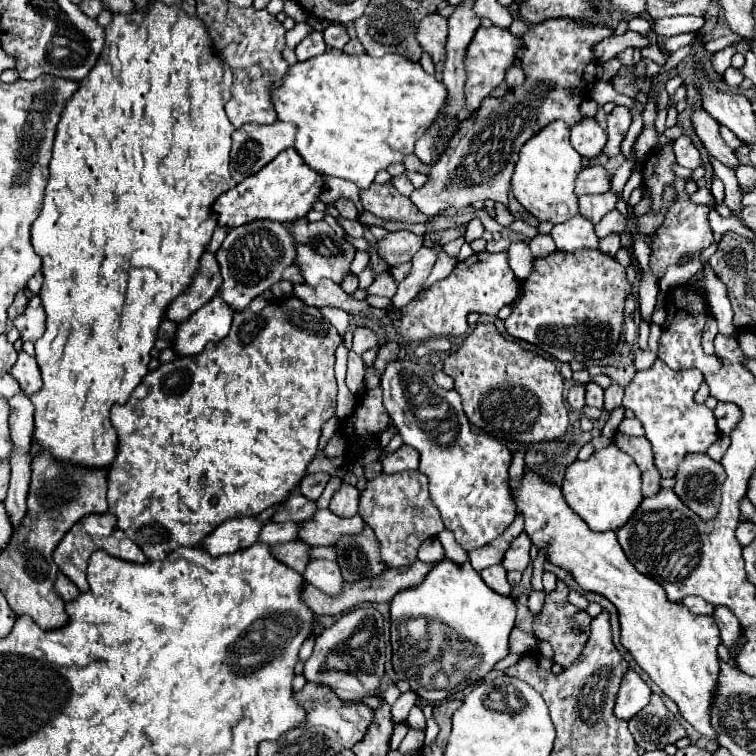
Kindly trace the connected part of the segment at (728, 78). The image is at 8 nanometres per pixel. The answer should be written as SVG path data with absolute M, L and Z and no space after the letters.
M729 66L729 68L725 70L725 74L723 74L723 80L725 80L725 84L727 84L729 88L737 88L737 86L745 80L745 76L741 74L741 70L739 70L739 68Z

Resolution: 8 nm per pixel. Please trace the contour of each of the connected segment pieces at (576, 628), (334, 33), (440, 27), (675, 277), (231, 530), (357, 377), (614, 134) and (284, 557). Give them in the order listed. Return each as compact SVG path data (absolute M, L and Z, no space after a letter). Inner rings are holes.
M557 582L557 588L545 596L545 604L543 604L539 616L533 620L535 638L551 644L553 662L557 662L561 666L571 664L579 656L579 652L583 650L583 644L587 642L589 630L591 630L591 618L587 616L585 610L579 610L573 604L569 604L567 594L569 594L569 588L563 582Z
M329 24L329 26L323 30L323 40L325 40L325 44L327 44L329 48L343 48L343 46L347 44L349 36L347 36L347 32L345 32L343 26L339 26L339 24Z
M429 14L421 20L417 28L417 42L427 52L433 62L439 62L445 54L445 40L447 40L447 20L439 14Z
M702 251L697 252L688 262L682 265L669 266L660 281L660 294L657 296L659 302L665 300L668 291L675 286L686 284L700 269ZM663 282L663 283L662 283Z
M245 516L239 520L227 520L227 524L215 528L211 536L205 536L205 540L199 546L207 550L211 556L233 554L237 550L255 544L261 526L263 524L259 524L255 518L245 518Z
M353 350L349 352L349 362L347 362L347 388L351 390L351 394L355 396L361 396L365 392L365 384L363 384L363 374L365 374L365 368L363 368L363 360L361 356L357 356Z
M615 106L613 112L607 116L607 144L605 144L605 154L617 156L621 150L621 140L625 132L629 130L631 124L631 112L625 106Z
M299 540L287 542L287 544L275 544L275 546L271 546L273 558L279 560L279 562L283 562L285 566L293 568L293 570L299 572L299 574L303 574L305 566L307 566L307 560L309 560L307 550L309 550L309 546L303 544L303 542L299 542Z

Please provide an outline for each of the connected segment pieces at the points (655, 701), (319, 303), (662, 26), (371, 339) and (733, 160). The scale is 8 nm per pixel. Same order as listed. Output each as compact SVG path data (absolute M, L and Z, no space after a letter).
M651 694L651 702L629 720L629 732L635 744L643 750L665 748L687 736L687 730L677 722L677 718L665 708L657 694Z
M321 280L313 288L307 284L293 284L293 296L303 300L307 306L315 306L315 308L335 306L335 308L341 308L347 312L361 312L361 310L371 308L367 302L355 300L349 294L345 294L343 288L331 280Z
M669 16L669 18L655 18L651 32L655 36L675 36L683 32L701 30L705 26L705 18L697 16Z
M357 328L355 336L353 336L353 350L357 354L363 354L367 348L375 348L377 346L377 336L367 330L367 328Z
M695 108L691 114L691 124L693 130L697 134L697 138L701 140L701 144L705 146L705 150L715 156L717 160L721 160L723 164L727 164L729 168L737 168L739 158L735 156L735 152L731 152L731 148L723 142L721 134L719 134L719 124L703 110L703 108Z

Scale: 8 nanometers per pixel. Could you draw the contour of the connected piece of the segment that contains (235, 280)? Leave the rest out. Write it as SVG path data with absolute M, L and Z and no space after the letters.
M255 220L255 224L243 224L243 228L231 228L221 248L215 252L215 256L223 276L219 294L233 312L241 312L251 304L253 298L257 298L259 294L269 290L271 284L281 280L283 270L293 264L295 240L291 240L291 234L287 232L285 224L271 220Z

